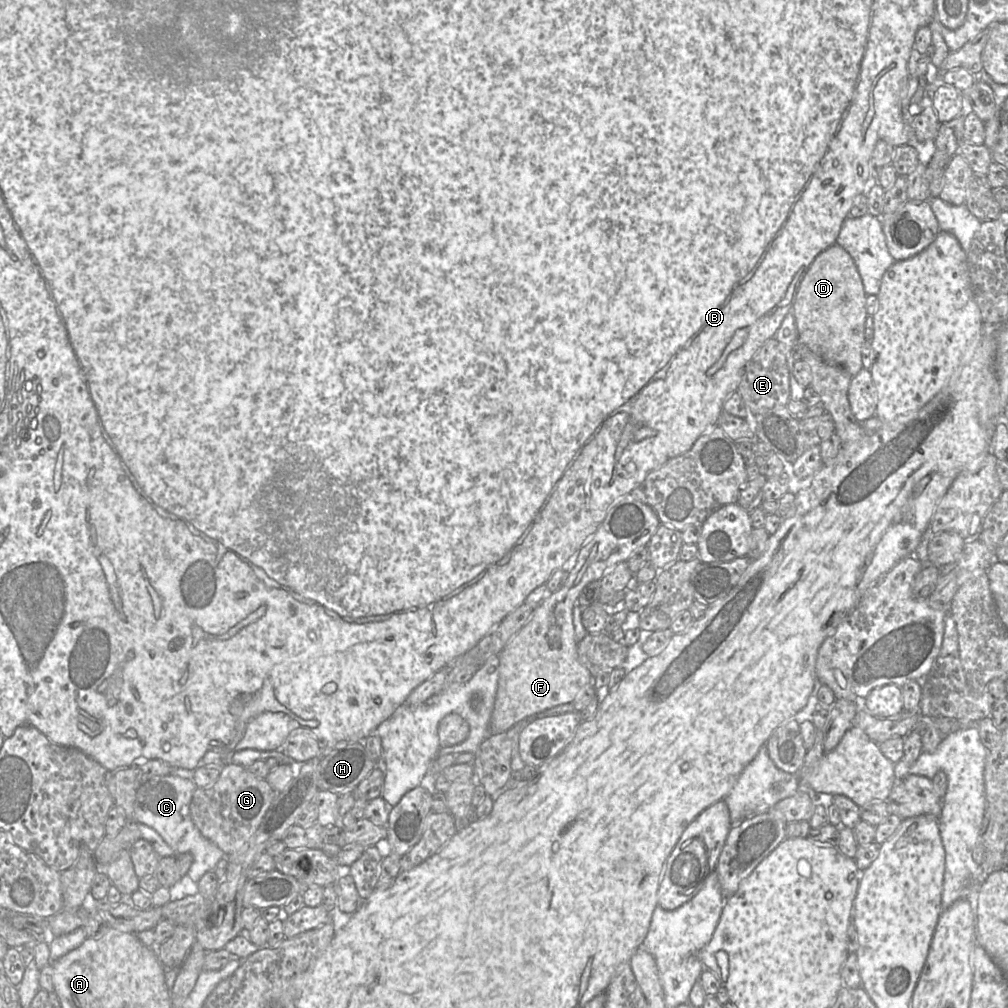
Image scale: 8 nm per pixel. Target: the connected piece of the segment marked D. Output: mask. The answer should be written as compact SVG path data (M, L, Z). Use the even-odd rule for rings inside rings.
M835 243L812 262L792 301L799 342L824 361L841 366L852 377L863 368L861 348L865 341L866 296L853 258Z

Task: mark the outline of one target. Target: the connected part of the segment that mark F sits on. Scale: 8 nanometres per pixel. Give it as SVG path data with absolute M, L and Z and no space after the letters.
M632 494L620 497L610 507L596 531L582 545L577 562L562 587L545 597L535 608L528 622L499 653L500 674L496 702L490 722L490 733L506 732L520 721L535 718L538 714L555 706L572 703L583 688L594 683L594 677L580 662L578 656L573 622L573 612L578 604L578 597L588 583L600 580L612 567L620 562L626 562L638 549L647 546L660 524L661 522L652 507L636 499Z

